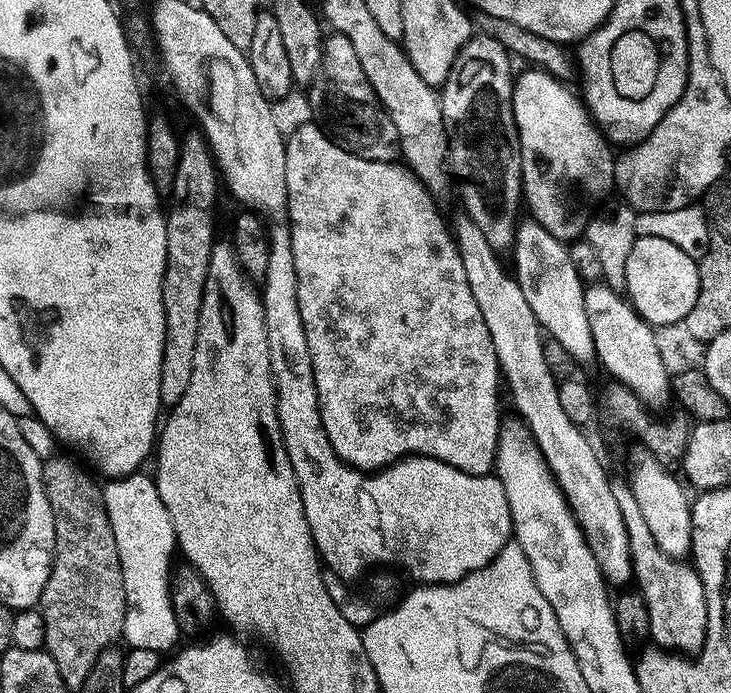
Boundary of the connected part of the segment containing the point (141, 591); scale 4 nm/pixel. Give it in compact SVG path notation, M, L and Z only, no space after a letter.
M144 475L126 476L122 480L109 483L109 488L103 489L104 505L108 511L110 526L114 530L114 538L118 542L122 578L128 599L123 639L126 644L128 640L129 649L154 650L168 654L182 640L180 623L172 605L172 555L177 555L178 541L174 522L158 494L155 479L151 475Z

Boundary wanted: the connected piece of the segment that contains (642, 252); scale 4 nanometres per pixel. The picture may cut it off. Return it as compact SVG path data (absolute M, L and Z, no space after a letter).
M641 236L637 239L634 250L630 250L630 262L626 262L626 296L638 315L657 329L663 330L671 324L683 325L700 297L699 263L694 258L690 258L690 254L678 250L678 246L662 238Z

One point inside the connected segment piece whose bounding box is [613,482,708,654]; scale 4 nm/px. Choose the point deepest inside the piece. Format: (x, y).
(675, 596)

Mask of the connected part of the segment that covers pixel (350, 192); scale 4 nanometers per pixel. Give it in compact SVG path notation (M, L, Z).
M315 123L306 124L294 135L287 137L286 186L294 266L298 270L298 306L302 310L302 326L306 326L306 342L310 342L310 358L314 362L316 389L320 399L319 411L326 426L326 434L330 438L330 446L334 446L341 462L369 474L383 472L385 468L391 468L401 460L414 456L428 456L471 476L493 475L502 427L502 375L498 354L495 353L494 342L482 310L470 290L459 246L449 225L444 225L444 220L432 201L435 200L433 193L429 192L412 173L411 168L403 163L383 164L380 161L358 158L341 148L323 127L316 127Z

